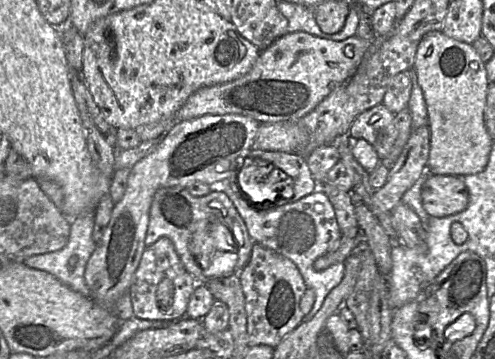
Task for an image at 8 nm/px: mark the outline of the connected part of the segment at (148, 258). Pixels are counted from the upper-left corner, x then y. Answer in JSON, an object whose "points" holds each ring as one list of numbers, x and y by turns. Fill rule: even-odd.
{"points":[[160,238,151,246,145,247,137,270,134,274,133,281,129,289,133,315,144,320,175,322,186,316,189,299,196,285,196,281,186,271,179,259,173,243,167,238],[165,278,171,280,174,285,174,302,168,309,160,308,156,300,158,284]]}

